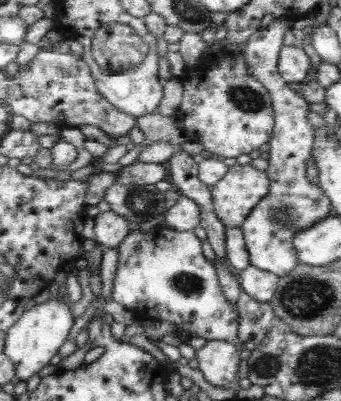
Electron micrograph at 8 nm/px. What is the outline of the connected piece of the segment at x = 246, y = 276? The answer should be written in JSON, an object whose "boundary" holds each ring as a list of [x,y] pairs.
{"boundary":[[[248,266],[245,270],[240,271],[239,275],[239,285],[244,297],[259,303],[271,302],[279,281],[278,275],[262,271],[254,266]]]}

